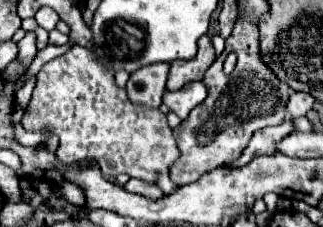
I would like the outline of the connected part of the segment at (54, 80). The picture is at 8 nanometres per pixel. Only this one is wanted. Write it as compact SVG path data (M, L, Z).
M74 46L60 58L50 60L38 72L38 82L32 92L32 100L26 112L26 128L32 132L50 130L60 138L60 146L56 156L62 162L78 162L84 158L94 158L104 174L104 178L112 180L116 174L128 174L132 178L140 178L162 186L166 194L172 194L178 186L168 178L168 166L178 158L174 134L166 122L166 116L158 108L140 106L130 102L126 88L118 88L114 82L114 70L102 66L96 54L84 46Z

